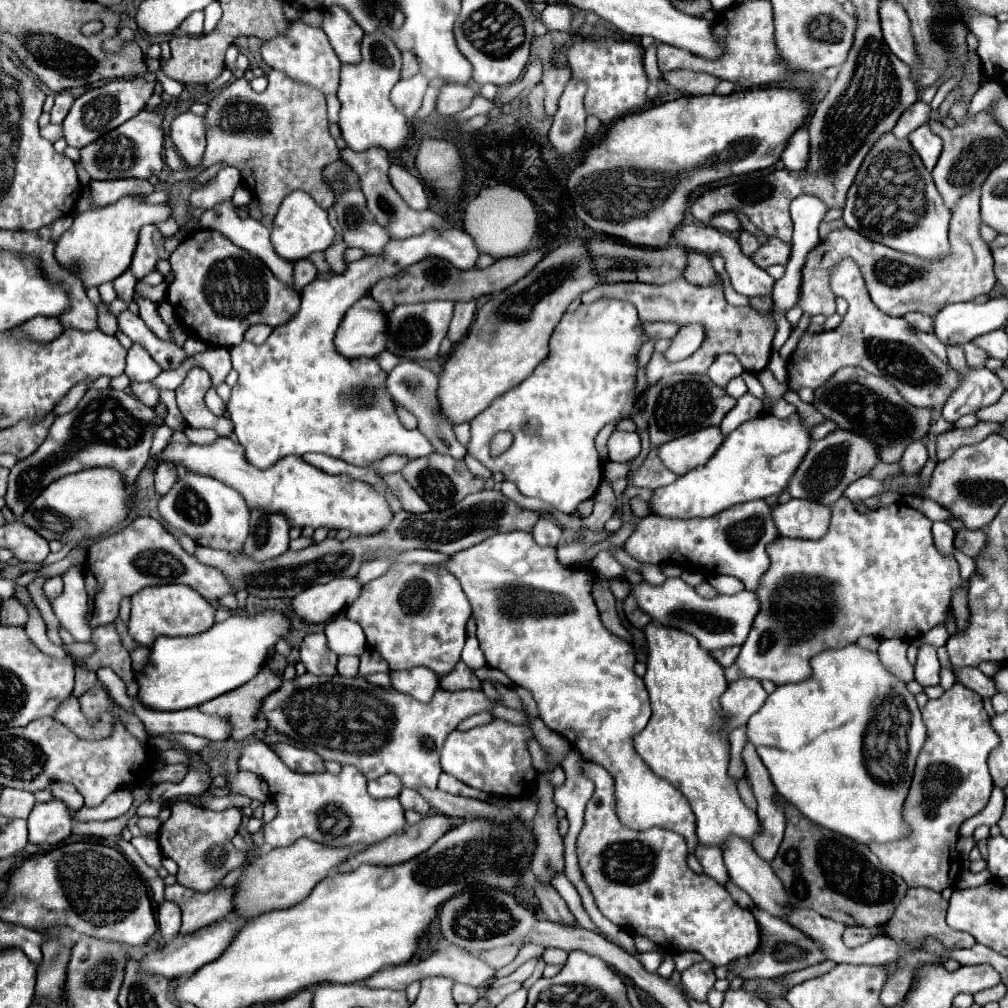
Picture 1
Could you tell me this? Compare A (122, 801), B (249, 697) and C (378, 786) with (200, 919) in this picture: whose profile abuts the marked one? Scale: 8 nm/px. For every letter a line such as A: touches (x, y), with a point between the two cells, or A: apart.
A: apart
B: apart
C: apart

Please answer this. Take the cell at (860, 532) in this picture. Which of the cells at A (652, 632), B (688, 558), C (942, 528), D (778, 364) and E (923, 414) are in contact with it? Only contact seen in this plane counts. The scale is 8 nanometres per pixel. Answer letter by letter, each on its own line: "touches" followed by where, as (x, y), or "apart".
A: touches (725, 676)
B: touches (769, 562)
C: touches (935, 544)
D: apart
E: apart

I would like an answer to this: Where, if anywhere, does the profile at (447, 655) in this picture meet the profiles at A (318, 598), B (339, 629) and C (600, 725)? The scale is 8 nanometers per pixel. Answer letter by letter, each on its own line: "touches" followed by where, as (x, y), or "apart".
A: touches (353, 600)
B: touches (359, 625)
C: touches (461, 587)

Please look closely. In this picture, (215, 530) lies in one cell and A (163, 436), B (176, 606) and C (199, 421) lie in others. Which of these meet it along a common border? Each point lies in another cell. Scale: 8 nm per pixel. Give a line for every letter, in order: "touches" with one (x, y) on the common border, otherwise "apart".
A: apart
B: apart
C: apart

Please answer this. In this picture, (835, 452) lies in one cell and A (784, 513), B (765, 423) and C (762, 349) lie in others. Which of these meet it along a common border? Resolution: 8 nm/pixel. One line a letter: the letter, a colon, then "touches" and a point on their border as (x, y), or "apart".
A: touches (812, 500)
B: touches (797, 466)
C: apart

